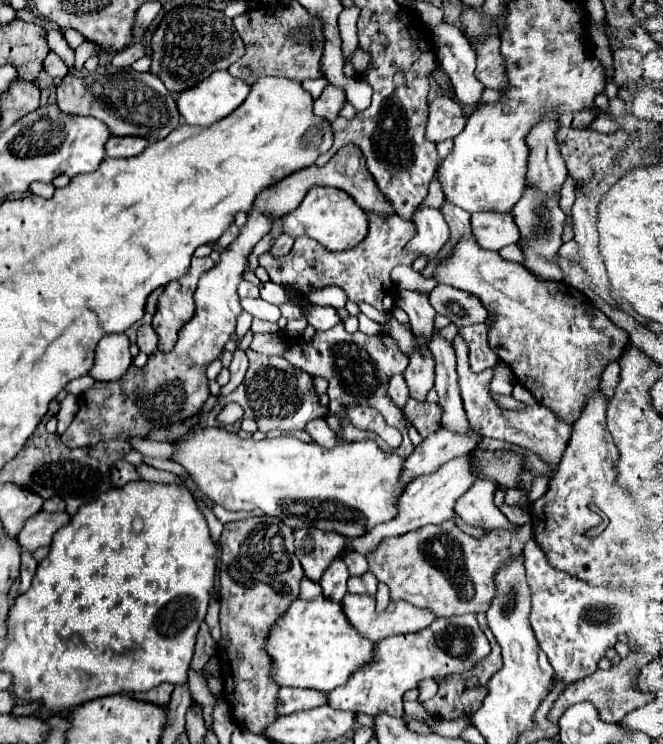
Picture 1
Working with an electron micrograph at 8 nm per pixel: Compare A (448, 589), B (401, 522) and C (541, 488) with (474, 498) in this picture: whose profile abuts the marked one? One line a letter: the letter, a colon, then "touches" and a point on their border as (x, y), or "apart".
A: touches (501, 527)
B: touches (461, 495)
C: apart

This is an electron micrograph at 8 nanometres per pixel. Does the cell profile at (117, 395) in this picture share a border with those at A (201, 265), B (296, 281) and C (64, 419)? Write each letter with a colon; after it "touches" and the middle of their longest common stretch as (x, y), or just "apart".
A: touches (193, 311)
B: touches (381, 215)
C: touches (72, 418)

